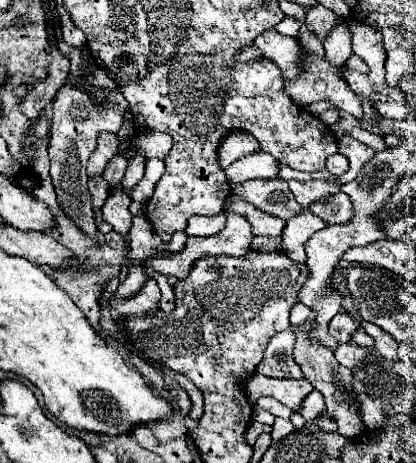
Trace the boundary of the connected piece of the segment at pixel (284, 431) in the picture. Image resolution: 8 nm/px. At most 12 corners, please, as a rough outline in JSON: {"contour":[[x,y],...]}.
{"contour":[[277,418],[271,438],[277,442],[291,434],[295,426],[289,420]]}

